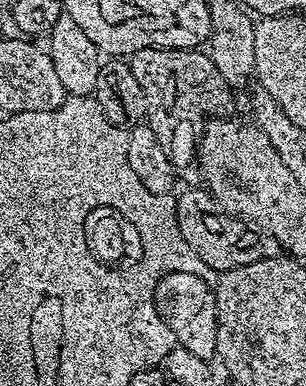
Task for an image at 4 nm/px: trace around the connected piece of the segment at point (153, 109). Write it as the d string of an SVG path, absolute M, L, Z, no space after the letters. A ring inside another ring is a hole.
M142 49L130 54L129 60L137 83L141 83L141 87L145 91L147 117L151 129L157 135L157 143L161 143L161 147L165 147L165 155L169 155L175 170L194 170L197 165L197 126L204 119L228 116L230 109L227 108L231 105L233 87L227 82L225 75L221 75L221 71L217 71L210 52L207 51L199 49Z

